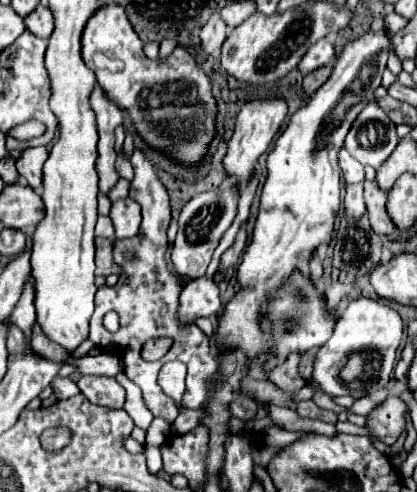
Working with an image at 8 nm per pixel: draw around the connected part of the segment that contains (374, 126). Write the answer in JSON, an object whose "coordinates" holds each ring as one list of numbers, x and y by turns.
{"coordinates":[[370,101,370,105,366,105,366,109,358,115,358,121,354,121,344,141,344,147,354,159,374,169,378,169,392,155,396,145,396,125,374,101]]}

